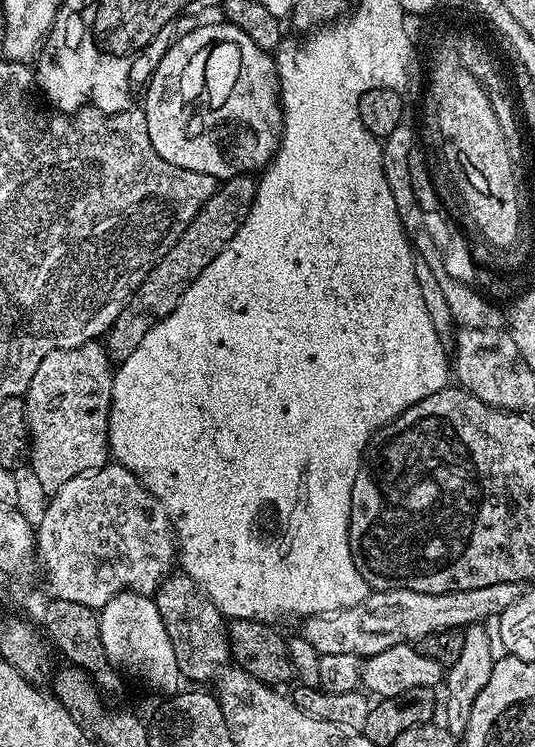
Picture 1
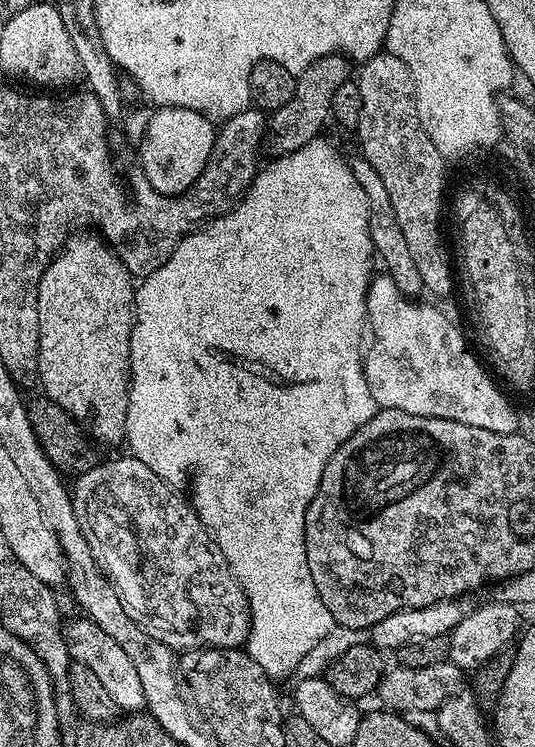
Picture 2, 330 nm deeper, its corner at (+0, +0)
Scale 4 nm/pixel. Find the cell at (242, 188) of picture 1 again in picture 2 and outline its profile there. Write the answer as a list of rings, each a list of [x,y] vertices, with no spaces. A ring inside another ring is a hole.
[[[344,54],[323,56],[315,60],[307,70],[296,76],[294,98],[290,98],[290,102],[286,102],[286,106],[282,106],[270,116],[270,127],[266,132],[266,144],[267,147],[273,148],[274,153],[296,152],[323,133],[320,131],[323,130],[324,123],[329,123],[332,115],[334,93],[337,92],[338,86],[342,86],[350,79],[347,59],[349,60],[349,57]]]

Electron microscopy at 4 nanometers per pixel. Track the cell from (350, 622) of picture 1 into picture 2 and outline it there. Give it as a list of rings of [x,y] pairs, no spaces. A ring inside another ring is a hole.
[[[123,455],[117,460],[105,459],[89,472],[80,473],[75,477],[71,494],[78,526],[82,526],[82,534],[86,534],[86,542],[90,542],[98,566],[107,574],[126,614],[130,614],[150,638],[162,642],[176,654],[198,648],[240,648],[252,629],[252,615],[248,613],[244,591],[228,569],[212,533],[173,485],[158,478],[150,466],[135,456]]]

